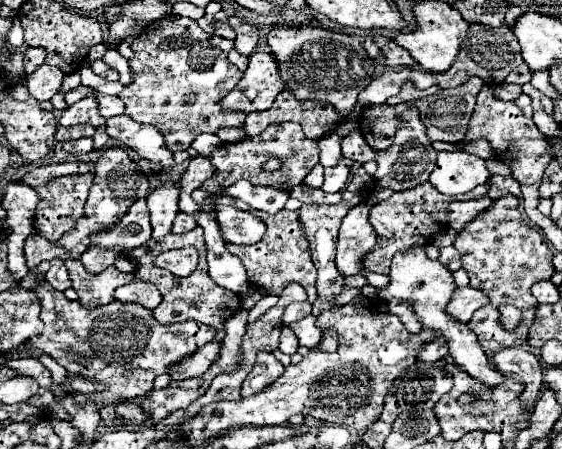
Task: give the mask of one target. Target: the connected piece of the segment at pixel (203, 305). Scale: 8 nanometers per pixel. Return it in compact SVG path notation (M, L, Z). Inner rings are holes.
M197 225L193 231L189 231L189 233L185 233L185 235L175 235L175 233L171 233L171 235L169 235L169 243L165 243L165 249L157 249L157 247L159 247L159 243L151 239L149 243L143 243L141 247L137 247L137 249L133 249L133 251L127 251L127 255L135 261L135 273L133 273L135 279L137 279L137 281L145 281L145 283L153 283L153 285L159 289L161 297L163 297L161 305L151 311L153 317L155 317L159 323L179 323L179 319L201 321L201 323L205 323L205 325L217 329L213 341L221 343L223 337L225 337L225 321L241 309L241 297L235 295L235 293L229 291L229 289L219 287L219 285L209 277L207 262L205 260L206 245L205 241L203 241L203 229ZM185 245L195 245L197 249L203 249L203 255L199 255L199 263L197 269L193 271L193 275L189 275L189 277L183 279L183 277L175 277L175 275L171 275L171 273L165 273L163 269L159 269L159 267L153 265L153 259L155 259L159 253L169 251L169 249L179 249L179 247L185 247Z

